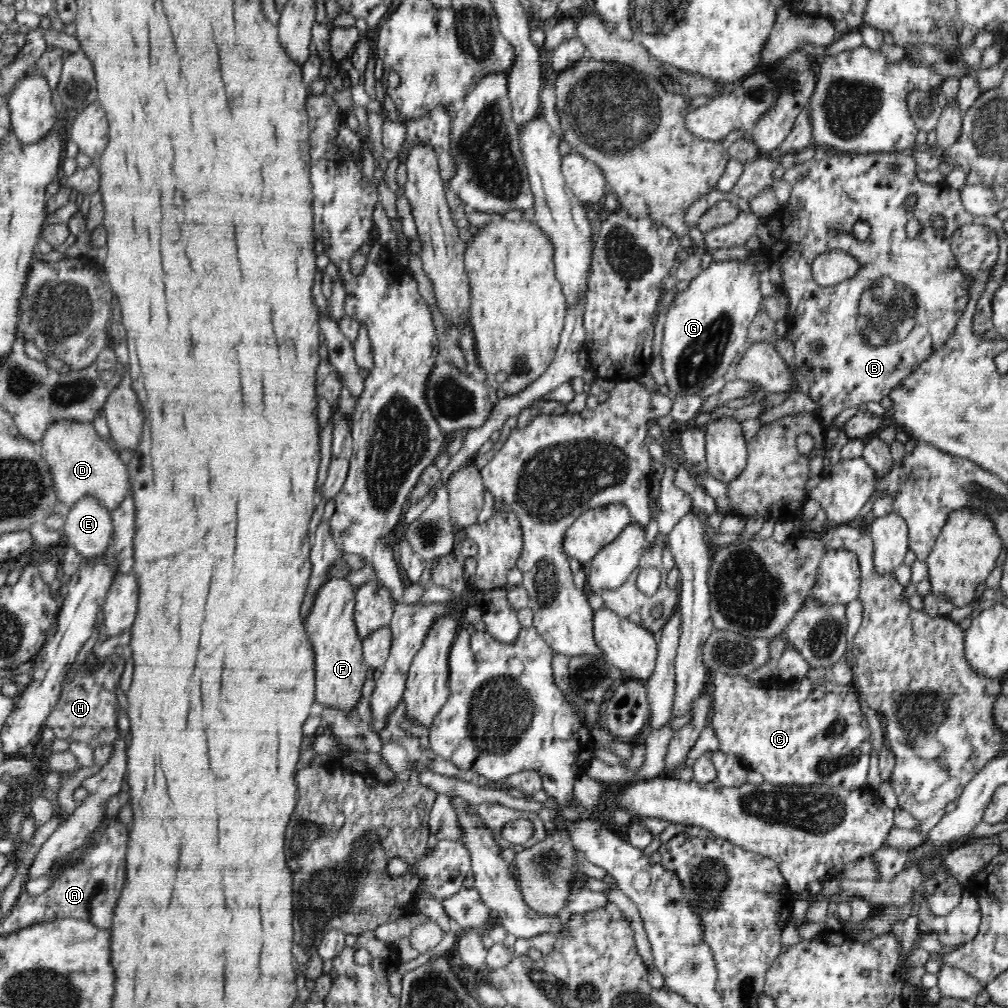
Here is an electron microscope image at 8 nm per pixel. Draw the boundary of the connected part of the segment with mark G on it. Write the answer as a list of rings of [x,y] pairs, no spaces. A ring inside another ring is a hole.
[[[748,260],[713,261],[708,268],[700,269],[687,288],[676,294],[666,312],[661,346],[662,370],[667,380],[670,397],[694,396],[714,380],[731,374],[738,351],[743,349],[748,327],[758,314],[763,300],[760,281]]]

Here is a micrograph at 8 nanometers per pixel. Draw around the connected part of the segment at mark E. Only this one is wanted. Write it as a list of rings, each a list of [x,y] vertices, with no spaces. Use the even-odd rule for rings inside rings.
[[[88,495],[70,506],[64,524],[66,544],[74,547],[84,559],[102,556],[112,545],[111,512]]]

